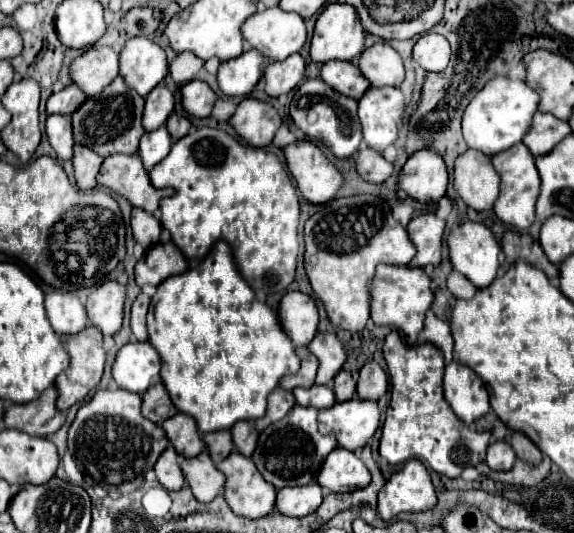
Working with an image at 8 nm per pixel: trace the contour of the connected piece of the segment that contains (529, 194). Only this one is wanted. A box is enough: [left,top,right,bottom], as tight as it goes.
[492,143,540,231]

